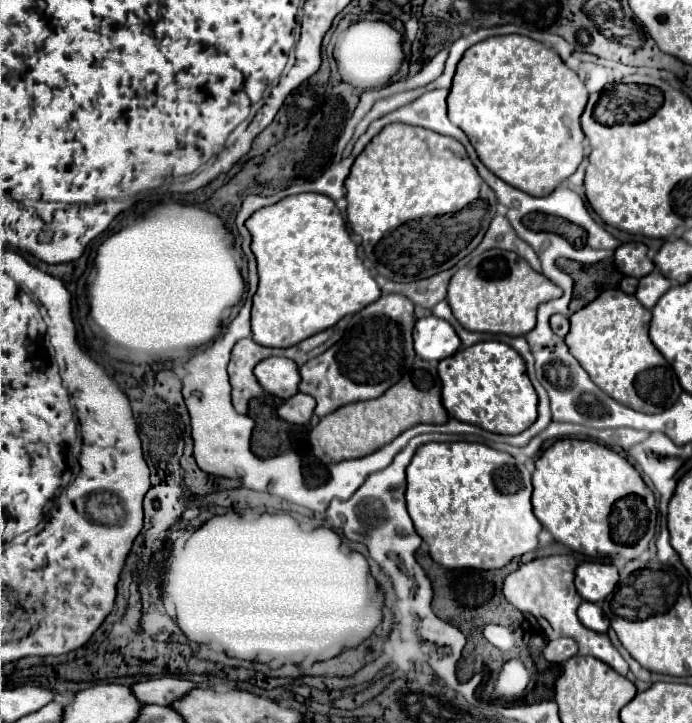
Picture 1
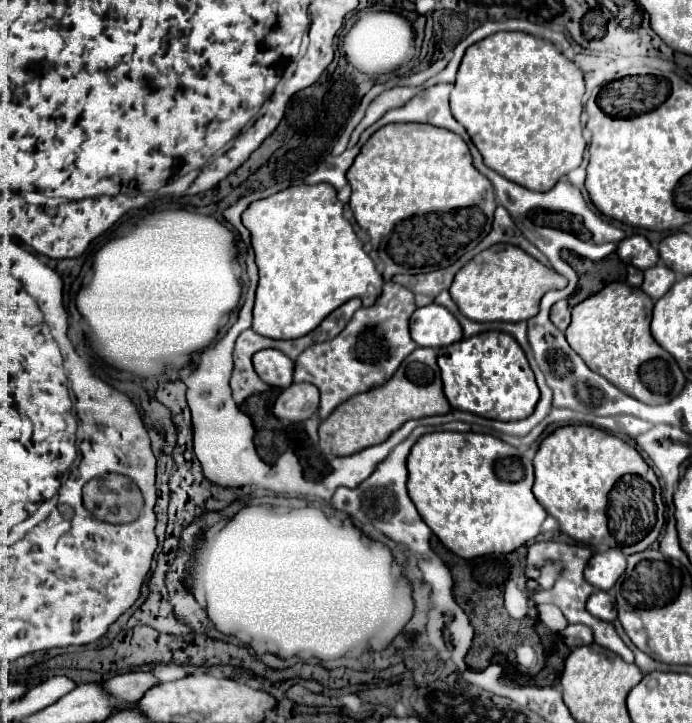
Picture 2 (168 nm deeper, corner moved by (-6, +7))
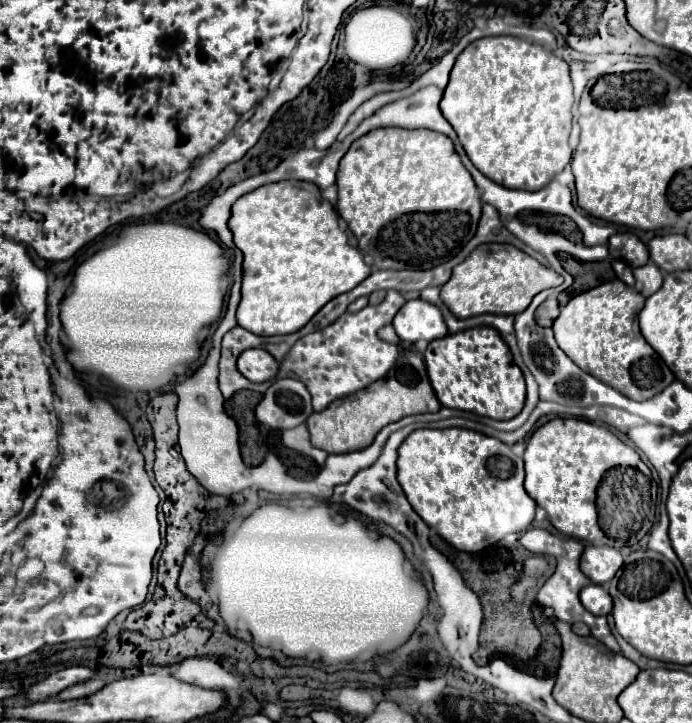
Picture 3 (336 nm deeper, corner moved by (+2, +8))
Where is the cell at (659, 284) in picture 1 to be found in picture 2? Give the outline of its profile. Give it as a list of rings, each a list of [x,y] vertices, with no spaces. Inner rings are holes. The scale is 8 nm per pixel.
[[[659,263],[659,265],[655,265],[655,267],[645,271],[645,281],[643,281],[641,289],[653,301],[657,301],[657,299],[661,299],[671,289],[673,283],[675,283],[675,273],[671,269],[667,269],[667,265]]]

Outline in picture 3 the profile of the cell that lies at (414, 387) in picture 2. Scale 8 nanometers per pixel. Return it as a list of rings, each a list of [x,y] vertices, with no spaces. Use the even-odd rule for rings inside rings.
[[[409,346],[399,356],[399,360],[395,362],[395,368],[387,374],[387,378],[381,378],[375,384],[355,394],[335,400],[331,406],[327,406],[327,410],[313,412],[307,418],[307,428],[311,434],[311,444],[315,448],[325,450],[327,454],[345,454],[345,452],[367,448],[383,426],[397,422],[403,416],[437,412],[439,408],[441,404],[431,388],[423,354],[417,348]]]

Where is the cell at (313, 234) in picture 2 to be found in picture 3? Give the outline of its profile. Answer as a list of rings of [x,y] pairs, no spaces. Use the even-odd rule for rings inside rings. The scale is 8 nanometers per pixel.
[[[275,182],[241,196],[233,204],[229,228],[235,246],[243,252],[243,298],[237,310],[237,322],[261,336],[301,330],[331,298],[349,292],[371,274],[371,268],[363,262],[363,254],[349,246],[347,234],[339,228],[339,216],[331,202],[321,198],[319,188],[309,182]]]

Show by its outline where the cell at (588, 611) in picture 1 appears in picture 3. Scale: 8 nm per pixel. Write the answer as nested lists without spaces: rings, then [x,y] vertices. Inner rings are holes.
[[[589,584],[587,588],[581,590],[581,596],[579,598],[581,598],[583,608],[587,612],[595,614],[595,616],[607,616],[613,610],[613,602],[611,602],[611,596],[605,590],[605,586]]]

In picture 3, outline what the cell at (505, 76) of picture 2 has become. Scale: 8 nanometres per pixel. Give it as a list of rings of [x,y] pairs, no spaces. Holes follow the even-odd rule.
[[[491,36],[471,42],[455,60],[449,84],[443,92],[441,112],[451,120],[459,142],[469,160],[485,176],[497,184],[519,190],[539,190],[547,186],[571,160],[569,132],[571,132],[573,84],[569,78],[569,64],[545,48],[513,36]]]

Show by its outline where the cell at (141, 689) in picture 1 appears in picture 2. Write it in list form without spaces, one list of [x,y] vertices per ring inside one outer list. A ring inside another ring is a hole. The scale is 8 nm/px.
[[[125,673],[125,675],[115,675],[109,681],[103,681],[103,689],[115,697],[115,701],[127,701],[135,703],[143,697],[147,689],[157,685],[159,681],[151,673]]]

